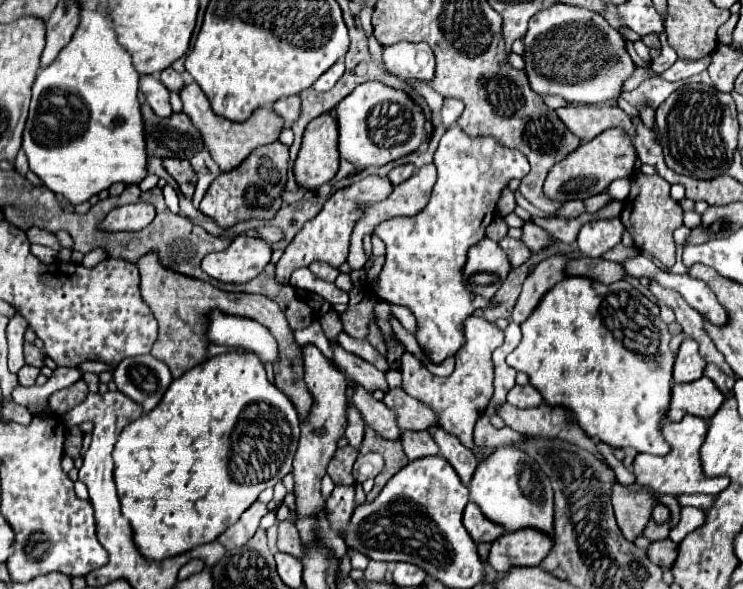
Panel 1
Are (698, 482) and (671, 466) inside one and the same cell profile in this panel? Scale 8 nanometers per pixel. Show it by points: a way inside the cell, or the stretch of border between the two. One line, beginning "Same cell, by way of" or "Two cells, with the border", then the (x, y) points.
Same cell, by way of (690, 486), (673, 478)

